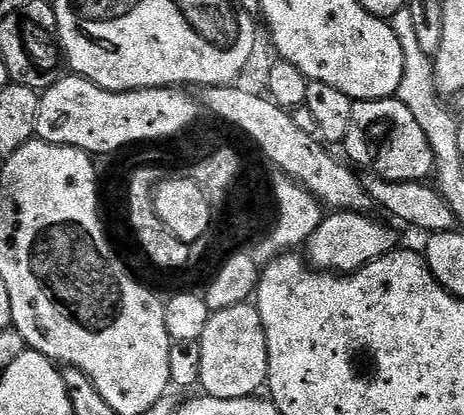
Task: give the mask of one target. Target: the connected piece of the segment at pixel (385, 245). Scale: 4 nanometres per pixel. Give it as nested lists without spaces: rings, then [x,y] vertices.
[[[335,211],[324,214],[323,220],[305,244],[305,255],[312,267],[328,273],[350,273],[360,271],[365,265],[385,257],[400,246],[399,239],[391,227],[382,227],[370,214],[361,211]]]

